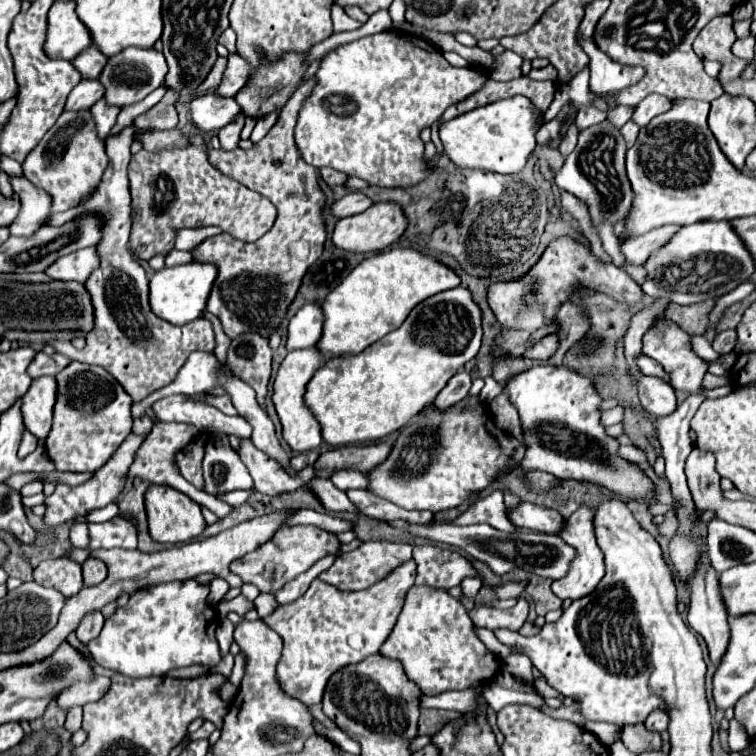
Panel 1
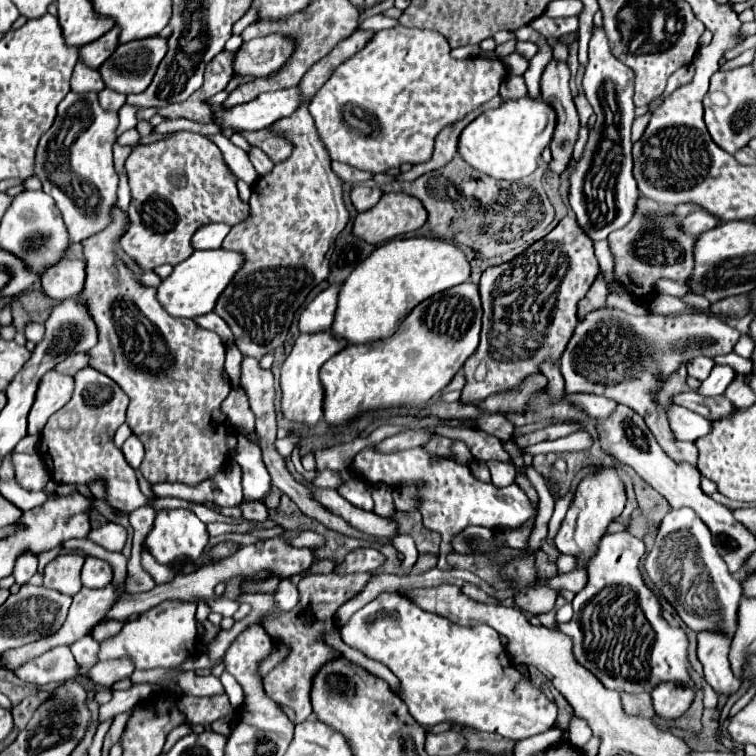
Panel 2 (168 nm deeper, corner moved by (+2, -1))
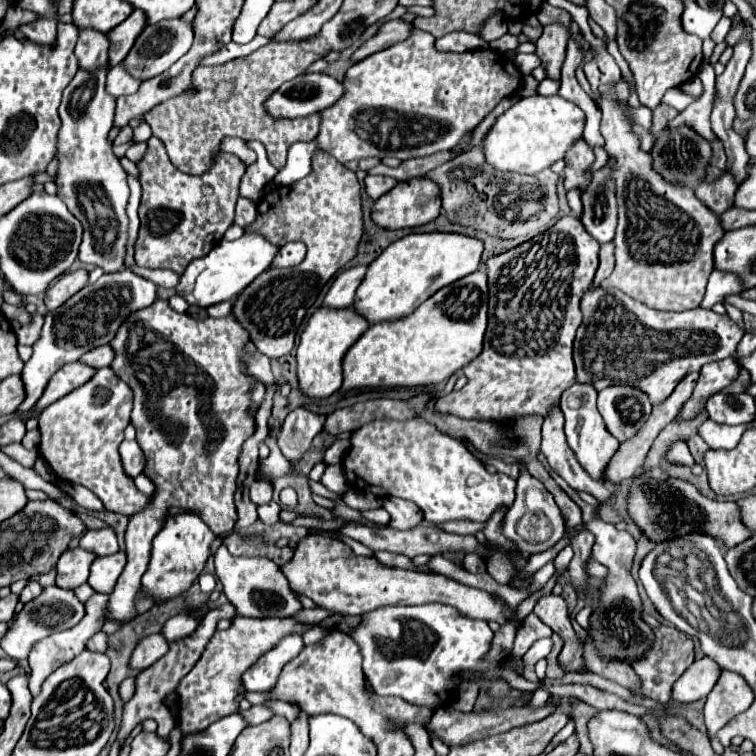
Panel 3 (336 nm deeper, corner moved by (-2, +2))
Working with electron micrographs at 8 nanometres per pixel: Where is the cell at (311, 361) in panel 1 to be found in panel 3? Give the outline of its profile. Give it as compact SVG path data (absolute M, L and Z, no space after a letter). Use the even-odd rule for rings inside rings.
M317 308L313 312L297 346L297 380L299 390L305 398L321 402L341 388L341 360L367 328L369 324L363 324L363 320L359 320L359 316L351 312L351 308L347 310Z

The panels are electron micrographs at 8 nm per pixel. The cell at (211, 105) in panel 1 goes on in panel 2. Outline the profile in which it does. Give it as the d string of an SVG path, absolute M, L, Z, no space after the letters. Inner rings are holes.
M289 87L273 93L261 93L253 101L237 105L233 109L215 111L215 119L217 123L223 123L233 129L257 131L273 125L283 117L289 117L303 103L305 99L301 97L299 87Z

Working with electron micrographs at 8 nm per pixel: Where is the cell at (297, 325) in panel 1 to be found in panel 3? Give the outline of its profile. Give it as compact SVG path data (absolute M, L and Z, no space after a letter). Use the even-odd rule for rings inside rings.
M355 266L349 270L343 270L341 274L337 274L337 278L333 280L323 306L325 308L349 308L351 300L355 298L355 288L361 284L363 276L367 272L367 266Z

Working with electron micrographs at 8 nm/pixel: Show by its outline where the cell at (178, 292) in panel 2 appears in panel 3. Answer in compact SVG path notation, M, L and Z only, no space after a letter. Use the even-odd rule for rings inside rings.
M243 234L233 242L221 240L207 256L189 262L183 276L179 276L179 284L175 290L189 304L195 304L199 308L209 308L213 304L233 300L247 284L251 284L251 280L255 280L255 276L263 272L263 268L273 262L277 252L279 250L259 234Z

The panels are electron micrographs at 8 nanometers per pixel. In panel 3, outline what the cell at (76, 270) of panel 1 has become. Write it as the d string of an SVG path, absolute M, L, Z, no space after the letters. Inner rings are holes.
M85 268L73 270L73 272L65 272L63 276L59 276L55 280L55 284L45 292L45 304L49 310L59 308L67 298L71 298L73 294L77 294L89 280L89 272Z

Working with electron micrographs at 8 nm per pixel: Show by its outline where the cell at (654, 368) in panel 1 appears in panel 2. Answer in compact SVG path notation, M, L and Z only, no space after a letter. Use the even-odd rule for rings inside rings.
M687 391L687 393L679 393L673 399L677 405L687 407L699 415L703 415L709 421L719 421L719 419L729 419L737 409L733 407L733 403L725 397L725 395L717 395L717 397L703 397L699 393Z

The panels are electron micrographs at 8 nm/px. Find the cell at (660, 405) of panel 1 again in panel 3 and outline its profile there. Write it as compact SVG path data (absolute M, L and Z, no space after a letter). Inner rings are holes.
M703 420L697 428L699 436L709 444L709 448L735 448L741 440L741 434L747 426L727 426L727 424L715 424L713 420Z

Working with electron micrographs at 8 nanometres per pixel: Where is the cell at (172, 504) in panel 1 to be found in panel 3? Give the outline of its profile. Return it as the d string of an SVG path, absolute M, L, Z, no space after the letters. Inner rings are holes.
M183 512L183 514L167 518L163 528L153 538L149 568L141 580L143 590L153 594L157 602L185 592L203 572L205 562L211 554L211 544L215 538L217 536L207 528L207 524L197 514Z

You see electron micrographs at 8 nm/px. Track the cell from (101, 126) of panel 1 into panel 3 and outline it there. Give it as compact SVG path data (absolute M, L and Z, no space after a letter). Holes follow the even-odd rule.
M117 64L117 66L113 66L113 68L107 72L105 90L107 90L111 96L119 98L119 96L123 96L123 94L133 94L133 92L137 92L139 84L141 84L139 80L131 78L131 76L127 74L127 70L125 70L121 64Z

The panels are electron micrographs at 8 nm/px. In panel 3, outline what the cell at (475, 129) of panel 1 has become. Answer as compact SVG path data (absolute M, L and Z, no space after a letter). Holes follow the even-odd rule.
M529 96L517 100L503 112L483 138L483 154L489 166L503 172L539 174L555 160L561 160L567 148L583 134L583 112L561 96Z

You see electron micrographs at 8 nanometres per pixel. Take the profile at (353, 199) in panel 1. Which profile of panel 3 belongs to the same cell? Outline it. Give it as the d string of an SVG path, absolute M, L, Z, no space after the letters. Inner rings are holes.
M367 176L363 182L365 182L365 194L371 200L381 198L385 192L389 192L397 184L397 180L391 180L387 176Z

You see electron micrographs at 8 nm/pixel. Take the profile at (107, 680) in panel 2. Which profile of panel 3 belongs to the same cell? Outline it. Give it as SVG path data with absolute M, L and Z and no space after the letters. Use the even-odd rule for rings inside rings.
M151 634L135 646L135 650L129 658L129 668L131 670L143 670L143 668L151 666L155 660L159 660L167 650L169 650L169 644L163 640L163 636Z

